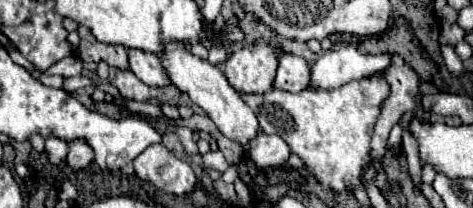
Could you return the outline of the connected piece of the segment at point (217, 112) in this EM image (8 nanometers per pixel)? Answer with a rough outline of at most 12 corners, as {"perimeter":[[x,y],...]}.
{"perimeter":[[165,44],[171,82],[243,146],[259,134],[255,112],[223,72]]}

